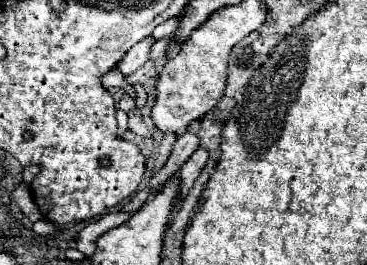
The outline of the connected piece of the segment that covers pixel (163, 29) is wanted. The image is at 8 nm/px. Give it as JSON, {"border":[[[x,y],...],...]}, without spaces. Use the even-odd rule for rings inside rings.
{"border":[[[172,18],[172,20],[168,20],[168,22],[164,22],[164,24],[160,24],[150,36],[154,38],[154,42],[156,40],[162,40],[162,38],[166,38],[166,36],[170,36],[172,32],[174,32],[174,28],[178,26],[178,18]]]}

